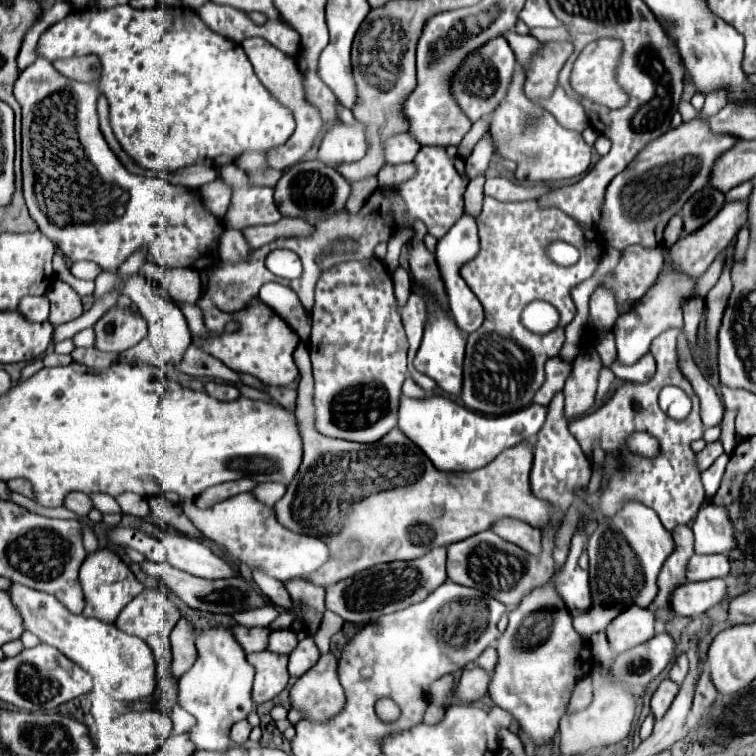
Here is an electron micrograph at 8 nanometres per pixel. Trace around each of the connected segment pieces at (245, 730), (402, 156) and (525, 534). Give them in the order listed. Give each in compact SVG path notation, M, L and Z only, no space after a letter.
M240 720L232 726L232 734L230 738L236 742L236 744L246 744L248 742L248 736L250 736L250 730L252 726L248 724L248 720Z
M398 134L386 142L386 160L390 164L412 162L418 150L420 150L420 144L416 144L414 138L410 138L408 134Z
M500 518L492 524L492 532L498 534L502 540L508 540L530 554L540 552L540 530L528 526L526 522L514 518Z

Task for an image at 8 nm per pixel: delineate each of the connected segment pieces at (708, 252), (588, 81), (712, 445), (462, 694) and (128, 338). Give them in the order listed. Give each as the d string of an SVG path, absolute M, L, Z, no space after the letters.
M728 202L720 214L716 214L716 218L712 218L712 222L708 222L708 226L702 226L702 230L696 230L696 234L686 234L682 236L674 246L670 246L670 258L672 262L676 262L676 266L680 266L680 270L688 270L688 274L692 274L692 278L700 278L708 266L714 262L714 258L730 244L730 240L736 236L738 228L746 224L746 208L748 202Z
M602 38L602 40L596 40L596 42L590 42L576 58L574 62L574 68L572 68L572 74L570 74L570 86L574 88L574 92L582 98L588 98L590 102L594 100L604 100L602 104L608 106L608 108L618 108L618 106L624 106L628 96L622 92L622 88L616 84L616 62L620 58L620 52L622 52L622 44L612 38Z
M716 440L716 442L708 442L706 444L706 448L702 450L702 452L698 452L698 466L700 466L700 470L706 470L720 454L724 454L724 450L722 450L722 442L720 440Z
M476 666L472 670L464 670L456 686L456 692L452 692L450 700L456 698L460 702L476 702L488 692L488 682L490 682L490 674L484 668Z
M110 308L94 326L96 348L104 352L124 352L136 346L148 332L142 316L134 316L120 308Z

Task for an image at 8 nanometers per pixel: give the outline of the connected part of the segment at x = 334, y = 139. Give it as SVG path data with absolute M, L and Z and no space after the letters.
M336 122L324 134L324 140L318 150L318 160L328 166L338 166L342 162L356 162L366 154L366 138L364 138L364 124L344 124Z

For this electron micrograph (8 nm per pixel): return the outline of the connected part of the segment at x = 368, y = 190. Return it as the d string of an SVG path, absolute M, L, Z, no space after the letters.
M368 178L362 182L354 182L352 184L352 194L346 202L346 212L348 214L356 214L360 212L360 208L364 206L364 202L370 198L370 194L378 188L378 180L376 178Z

